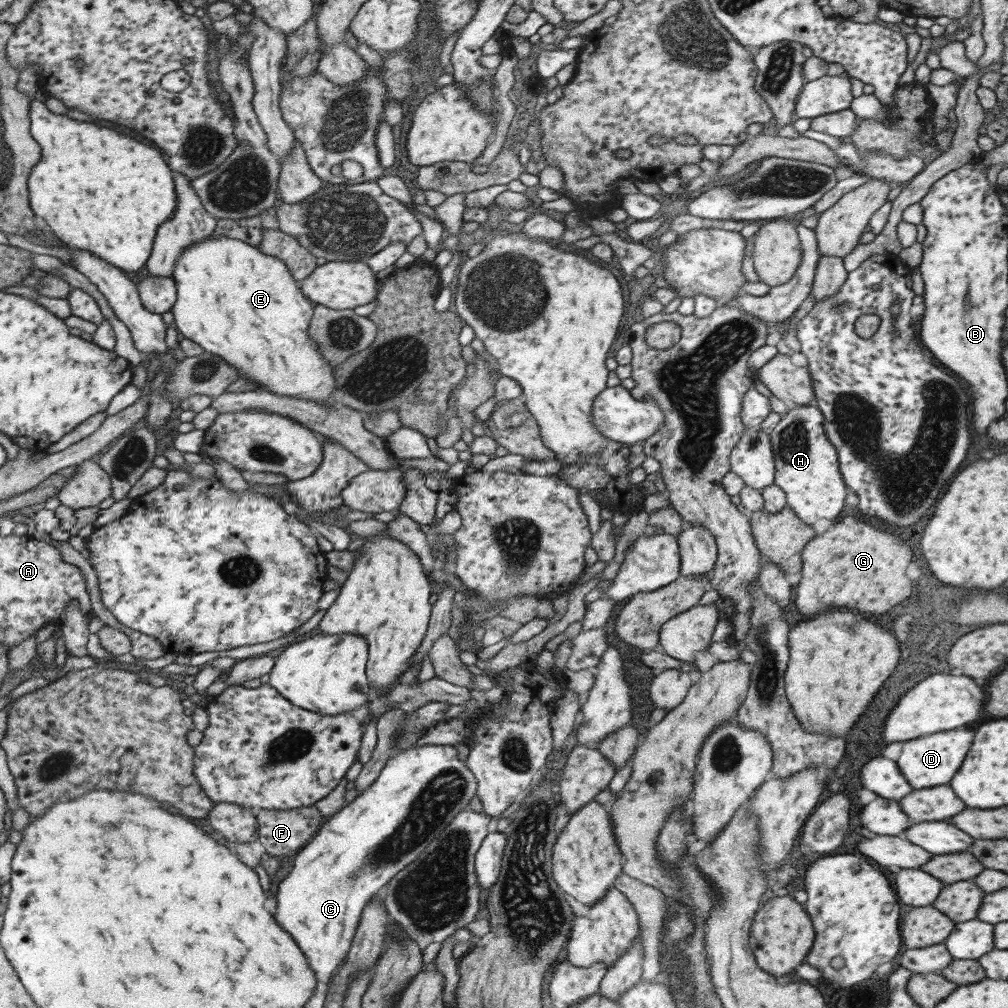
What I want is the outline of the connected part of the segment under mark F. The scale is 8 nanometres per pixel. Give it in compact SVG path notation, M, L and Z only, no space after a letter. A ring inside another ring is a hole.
M315 805L294 809L260 809L256 818L255 838L264 846L265 853L273 856L293 854L311 840L324 821Z

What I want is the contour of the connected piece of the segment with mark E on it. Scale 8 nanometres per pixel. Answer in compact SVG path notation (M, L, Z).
M209 235L203 241L187 245L187 249L177 255L172 279L176 299L170 312L181 336L197 343L202 351L223 357L225 363L239 371L237 378L253 379L259 383L259 389L279 396L331 403L329 395L336 390L337 384L333 378L333 366L321 358L317 344L308 332L313 303L301 294L299 283L295 282L281 259L265 255L258 247L239 239Z

